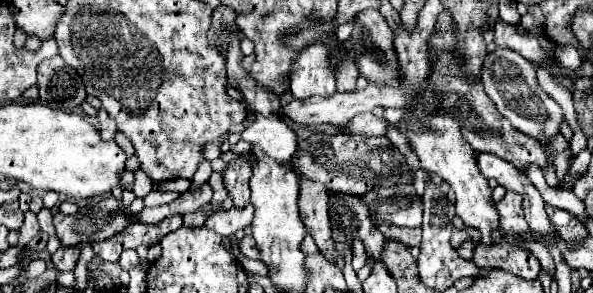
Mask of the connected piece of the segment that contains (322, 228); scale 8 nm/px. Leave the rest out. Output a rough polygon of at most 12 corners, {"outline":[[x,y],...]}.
{"outline":[[301,177],[301,219],[321,253],[337,261],[329,193]]}

